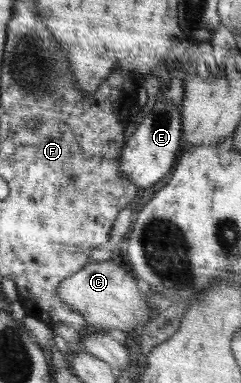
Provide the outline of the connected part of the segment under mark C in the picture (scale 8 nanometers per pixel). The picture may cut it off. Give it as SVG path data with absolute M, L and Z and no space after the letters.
M89 261L78 272L67 276L57 288L64 304L79 312L87 326L96 332L118 329L140 342L140 333L160 311L145 303L144 287L140 281L114 261Z

